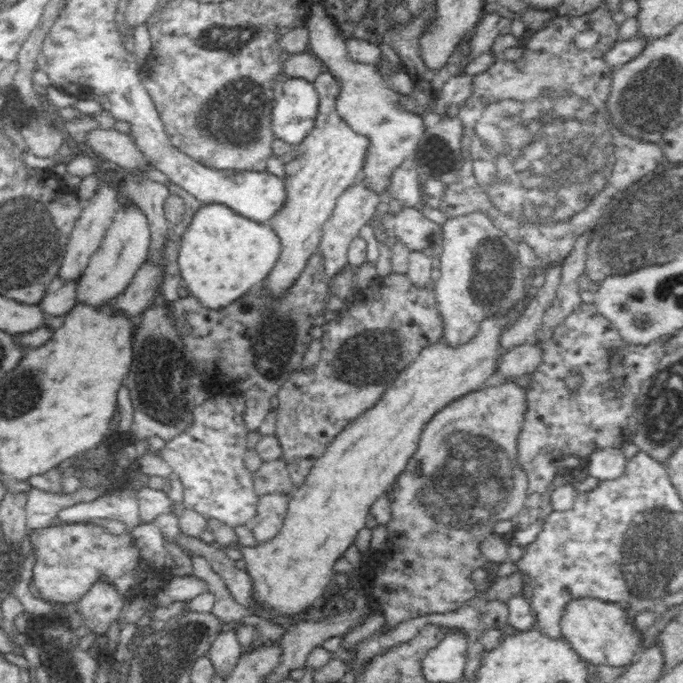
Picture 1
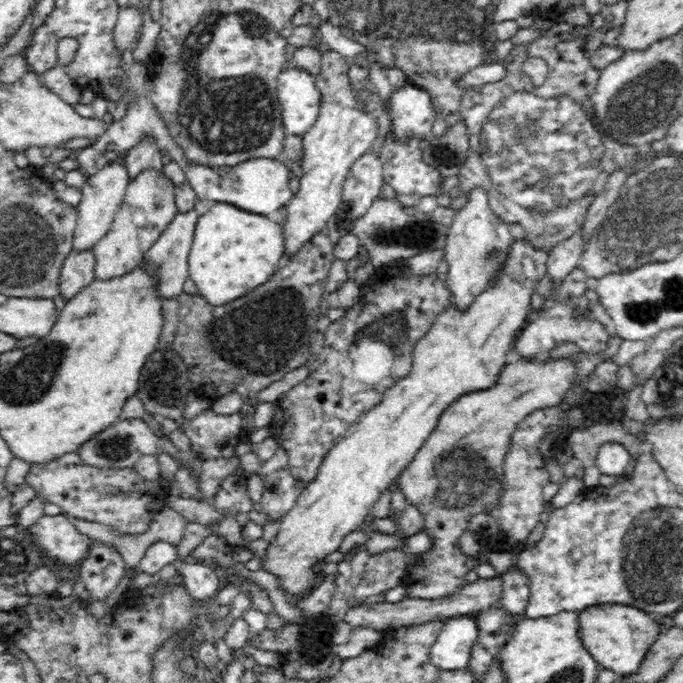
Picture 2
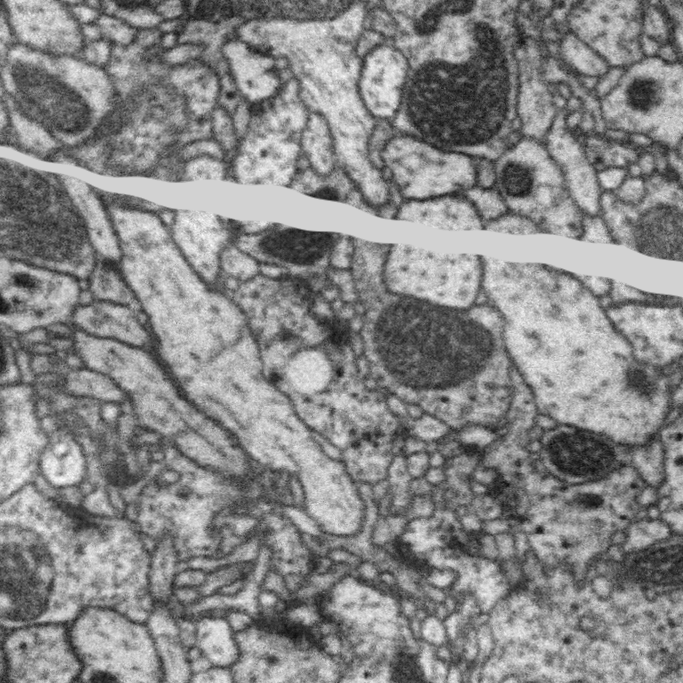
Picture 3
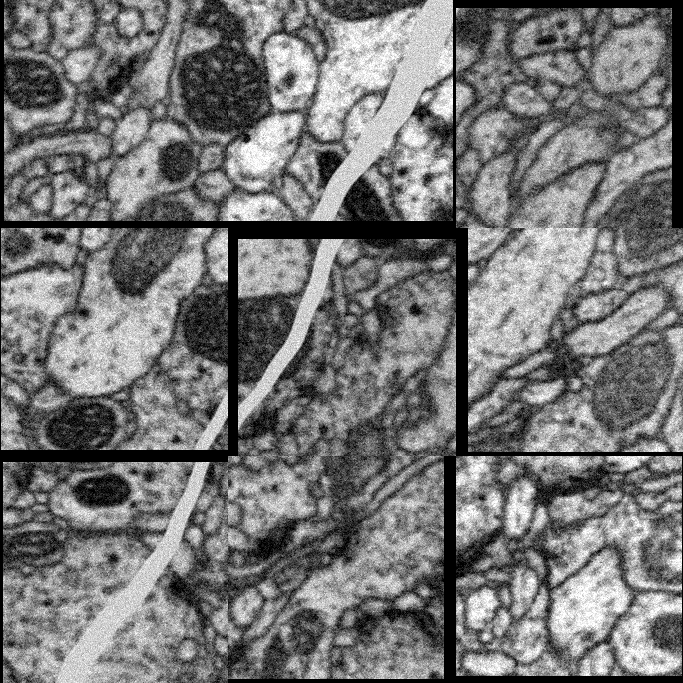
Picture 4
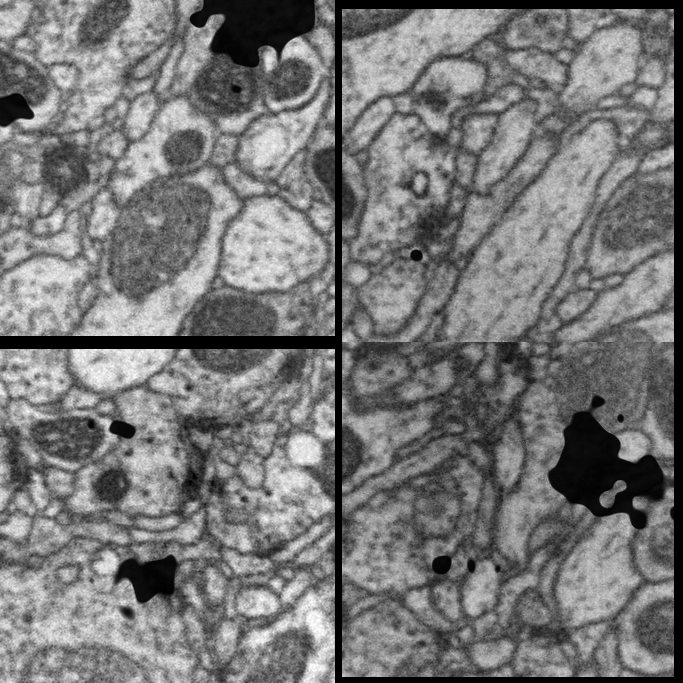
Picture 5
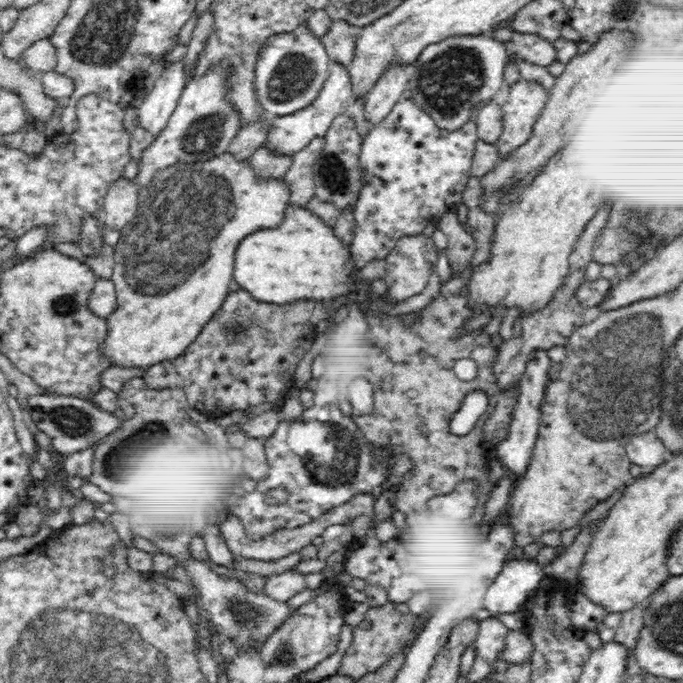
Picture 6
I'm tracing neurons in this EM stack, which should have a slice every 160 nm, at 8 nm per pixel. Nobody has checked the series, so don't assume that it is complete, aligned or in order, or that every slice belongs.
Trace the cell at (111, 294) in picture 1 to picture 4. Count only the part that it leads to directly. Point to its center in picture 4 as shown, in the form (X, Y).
(168, 160)

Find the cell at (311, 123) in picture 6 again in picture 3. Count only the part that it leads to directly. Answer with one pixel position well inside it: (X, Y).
(420, 172)

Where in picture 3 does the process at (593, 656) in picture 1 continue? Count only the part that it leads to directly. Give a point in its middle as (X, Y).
(39, 662)

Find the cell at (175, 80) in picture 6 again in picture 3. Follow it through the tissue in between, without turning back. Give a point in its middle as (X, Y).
(579, 176)

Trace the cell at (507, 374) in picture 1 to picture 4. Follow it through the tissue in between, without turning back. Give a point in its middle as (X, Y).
(594, 308)

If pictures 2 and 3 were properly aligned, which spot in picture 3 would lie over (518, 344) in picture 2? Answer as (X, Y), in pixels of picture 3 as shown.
(162, 354)

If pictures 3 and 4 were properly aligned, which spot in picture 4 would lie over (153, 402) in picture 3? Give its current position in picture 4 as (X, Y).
(545, 391)

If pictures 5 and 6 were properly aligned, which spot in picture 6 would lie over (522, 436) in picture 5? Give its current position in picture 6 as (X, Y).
(532, 443)

